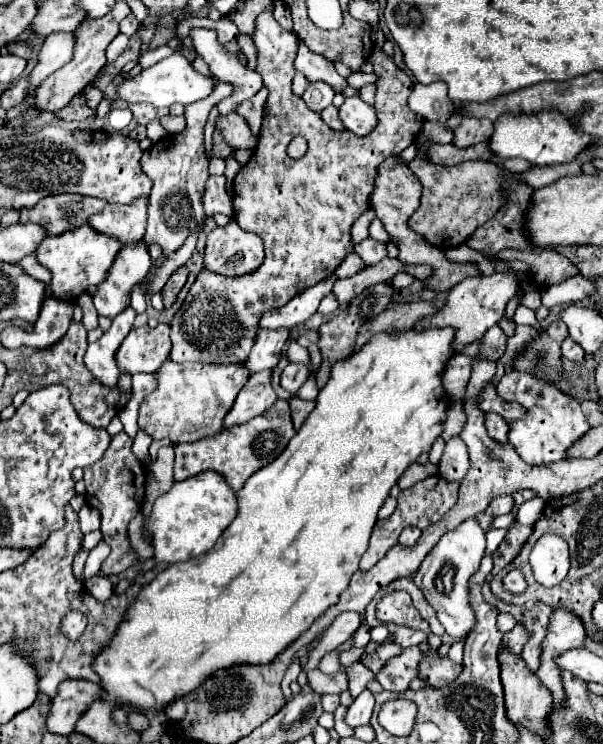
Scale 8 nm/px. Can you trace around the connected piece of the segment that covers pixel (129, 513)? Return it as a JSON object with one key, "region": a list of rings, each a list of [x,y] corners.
{"region":[[[119,432],[117,436],[111,438],[111,444],[105,450],[103,458],[97,460],[95,466],[83,468],[83,472],[85,472],[83,480],[87,484],[87,502],[99,510],[101,534],[103,534],[103,540],[111,546],[111,554],[107,556],[107,560],[101,566],[101,572],[105,576],[111,576],[111,574],[115,576],[115,574],[127,570],[129,566],[137,564],[129,538],[127,538],[127,524],[141,510],[141,502],[143,502],[143,494],[145,494],[145,468],[135,458],[131,444],[133,444],[133,440],[125,432]]]}

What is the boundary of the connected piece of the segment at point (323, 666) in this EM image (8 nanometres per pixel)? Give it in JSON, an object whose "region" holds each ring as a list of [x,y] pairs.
{"region":[[[333,650],[333,652],[325,654],[325,656],[323,656],[323,660],[321,660],[321,664],[319,664],[319,670],[323,670],[325,674],[339,672],[339,670],[341,670],[341,664],[339,664],[337,656],[339,656],[339,652],[337,652],[337,650]]]}

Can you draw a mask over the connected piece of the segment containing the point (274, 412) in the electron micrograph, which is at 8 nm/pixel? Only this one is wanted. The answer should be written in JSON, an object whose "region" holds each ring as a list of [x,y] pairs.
{"region":[[[277,400],[271,410],[261,416],[251,418],[245,424],[229,426],[215,438],[203,438],[193,444],[177,444],[175,446],[175,480],[185,480],[205,470],[219,472],[231,490],[239,490],[243,482],[255,474],[259,468],[273,462],[293,438],[295,428],[291,424],[291,410],[287,400]]]}

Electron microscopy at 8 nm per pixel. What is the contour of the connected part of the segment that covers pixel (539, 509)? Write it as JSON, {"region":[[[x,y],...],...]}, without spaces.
{"region":[[[540,497],[524,502],[519,507],[517,521],[523,525],[533,526],[542,516],[545,504],[546,502]]]}

